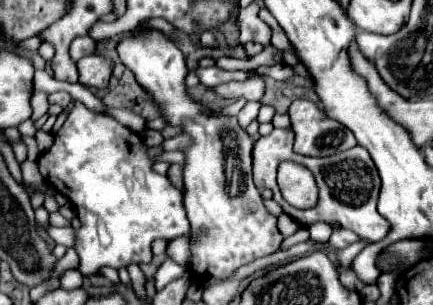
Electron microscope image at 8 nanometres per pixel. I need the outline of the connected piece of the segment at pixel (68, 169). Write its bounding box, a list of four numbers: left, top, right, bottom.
[38,101,190,271]

